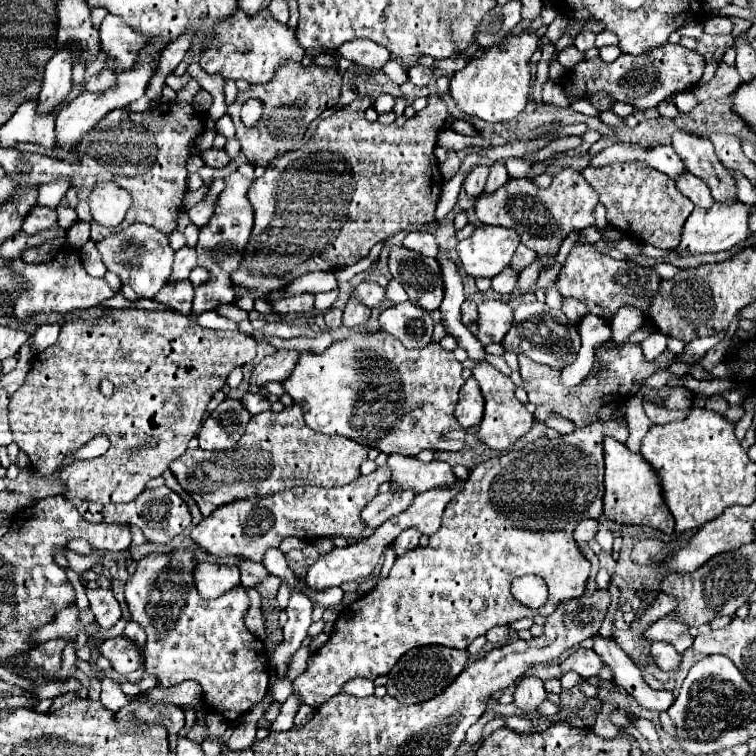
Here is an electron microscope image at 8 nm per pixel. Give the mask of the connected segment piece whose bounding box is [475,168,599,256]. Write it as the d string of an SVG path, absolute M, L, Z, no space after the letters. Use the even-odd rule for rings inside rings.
M565 168L553 178L547 190L537 188L531 180L509 180L493 194L483 192L475 198L475 212L483 224L495 224L515 230L525 246L533 248L539 256L545 256L557 252L561 240L569 232L583 230L595 224L593 210L597 202L597 192L593 192L581 172Z

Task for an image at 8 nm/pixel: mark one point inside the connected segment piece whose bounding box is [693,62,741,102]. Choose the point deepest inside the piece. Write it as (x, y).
(726, 79)

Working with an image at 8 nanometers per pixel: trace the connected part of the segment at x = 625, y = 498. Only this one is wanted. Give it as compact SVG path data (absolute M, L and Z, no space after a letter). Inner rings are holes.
M605 438L603 448L605 448L603 514L609 520L615 520L619 524L643 524L643 526L651 526L663 534L673 534L675 520L673 520L667 504L663 502L659 480L657 480L655 472L649 470L651 466L643 460L643 456L627 450L625 444L621 444L613 438Z

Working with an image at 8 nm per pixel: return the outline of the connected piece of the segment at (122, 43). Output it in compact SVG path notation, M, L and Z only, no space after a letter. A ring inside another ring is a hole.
M113 14L105 16L99 34L101 50L105 50L109 58L115 58L125 70L135 64L139 50L149 42L149 36L145 36L143 32L133 32L133 28L129 28L129 24L125 24L121 16Z

